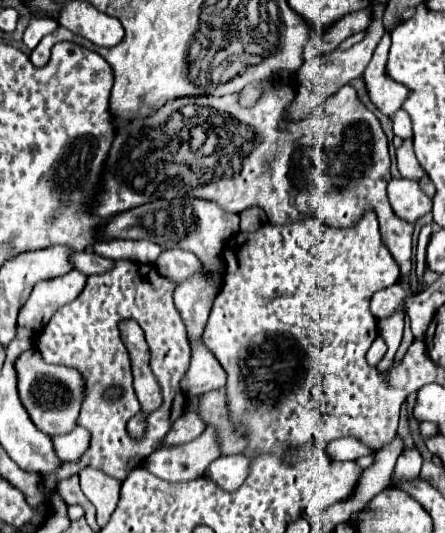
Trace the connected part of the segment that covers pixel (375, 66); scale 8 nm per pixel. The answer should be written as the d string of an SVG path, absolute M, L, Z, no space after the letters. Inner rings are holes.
M386 32L373 53L371 63L365 69L365 75L363 75L371 103L387 117L393 117L393 113L397 113L397 109L407 99L407 89L387 77L386 64L390 46L391 34Z

